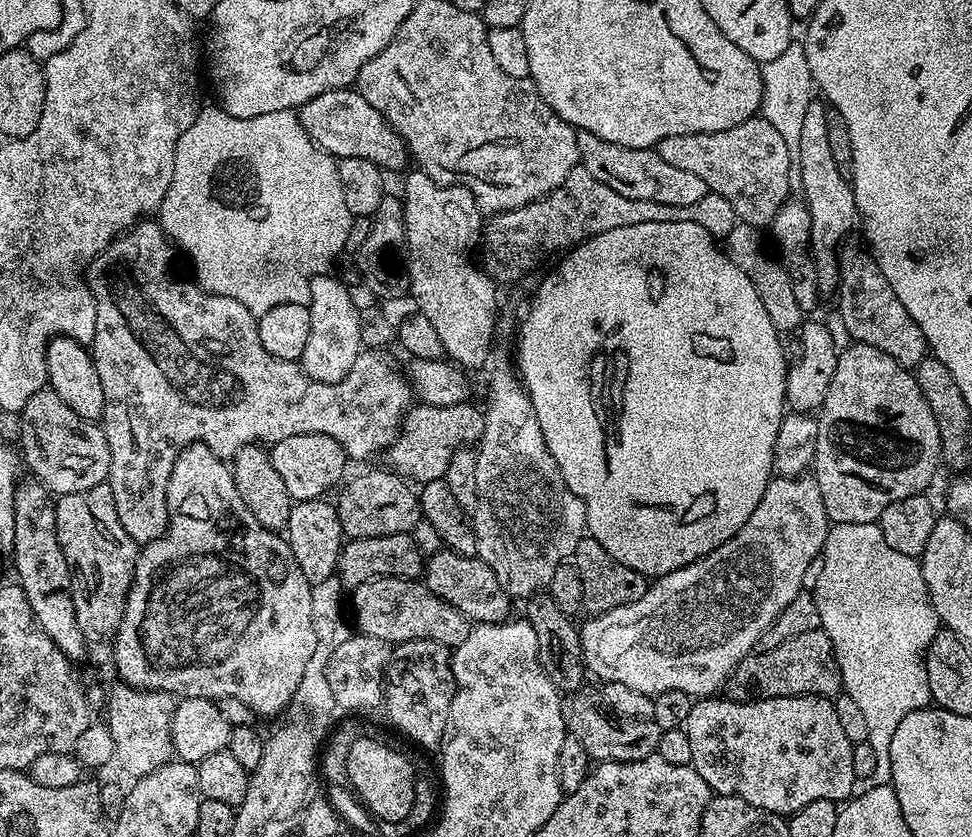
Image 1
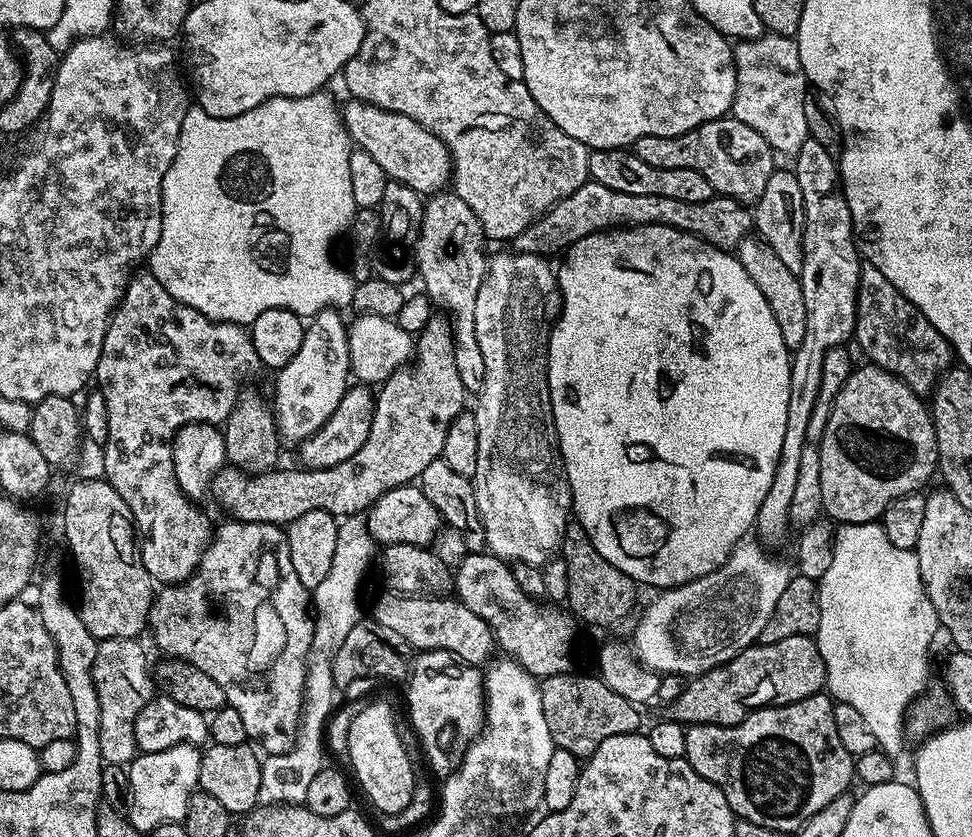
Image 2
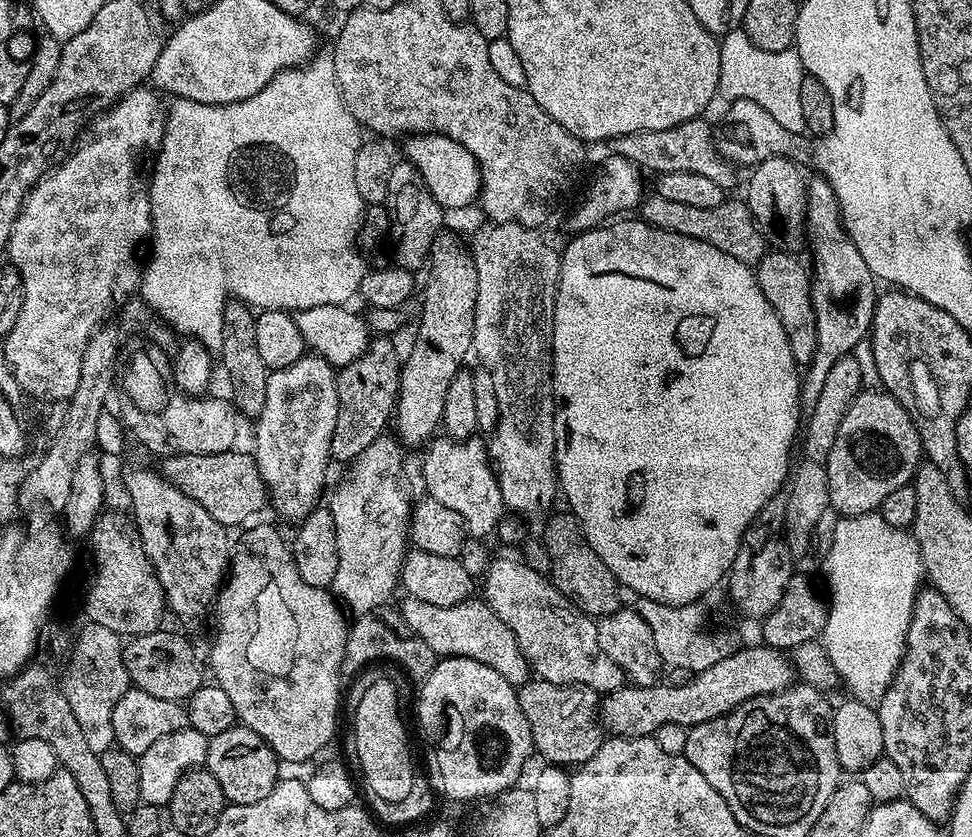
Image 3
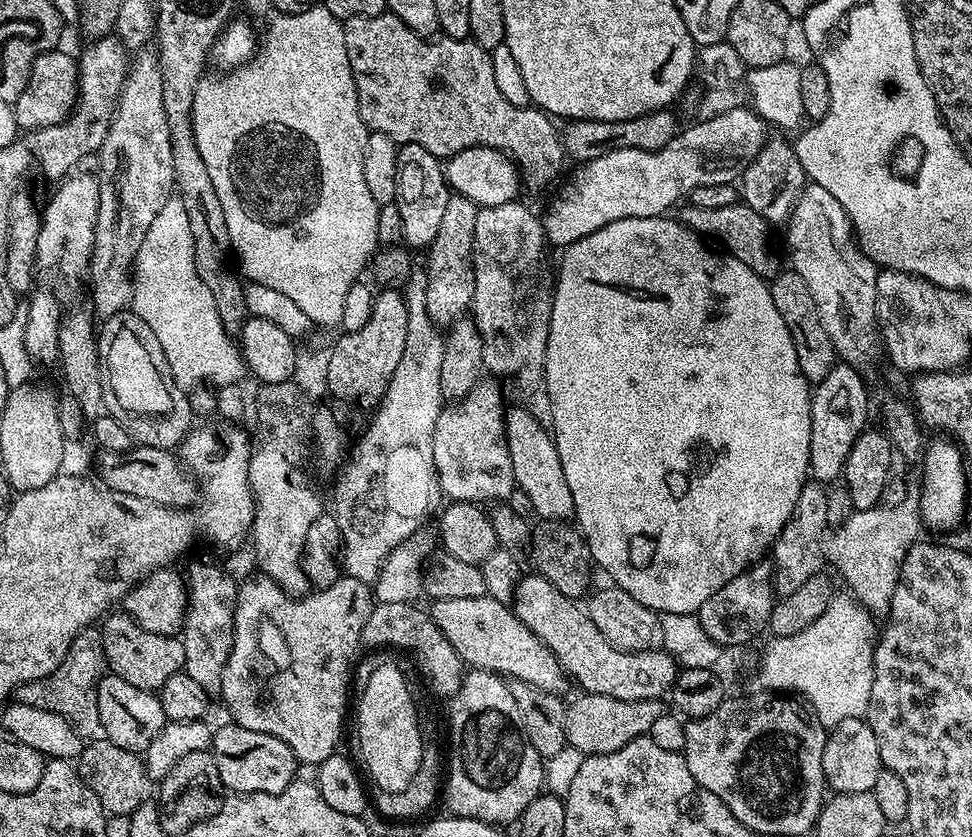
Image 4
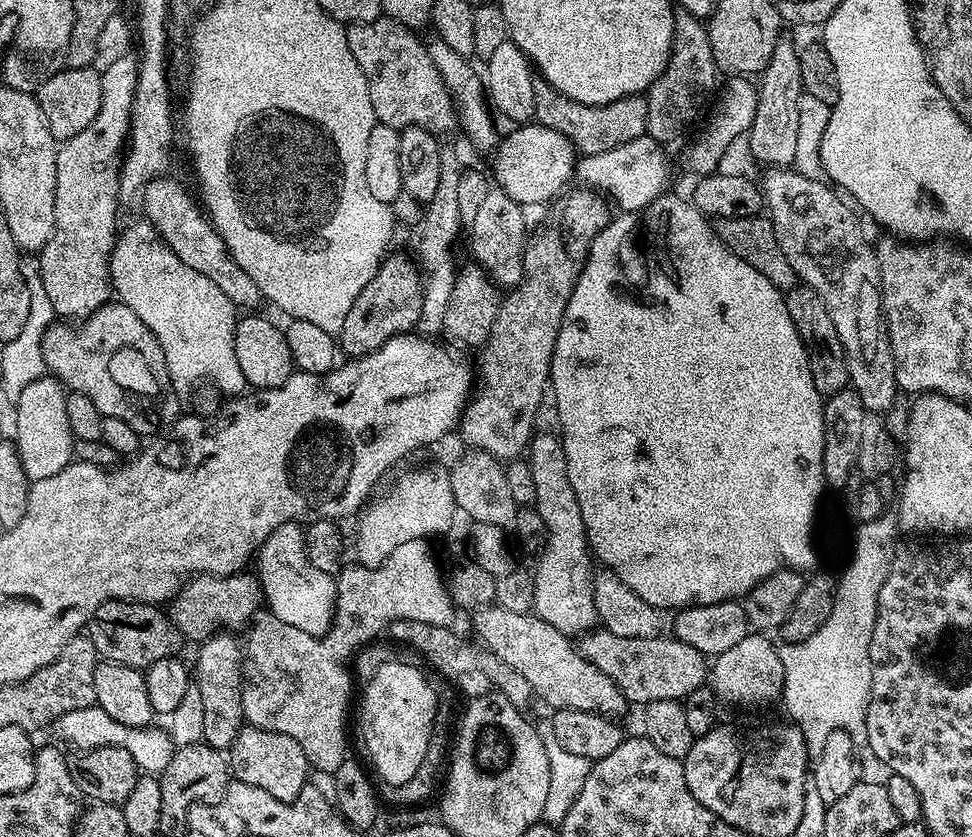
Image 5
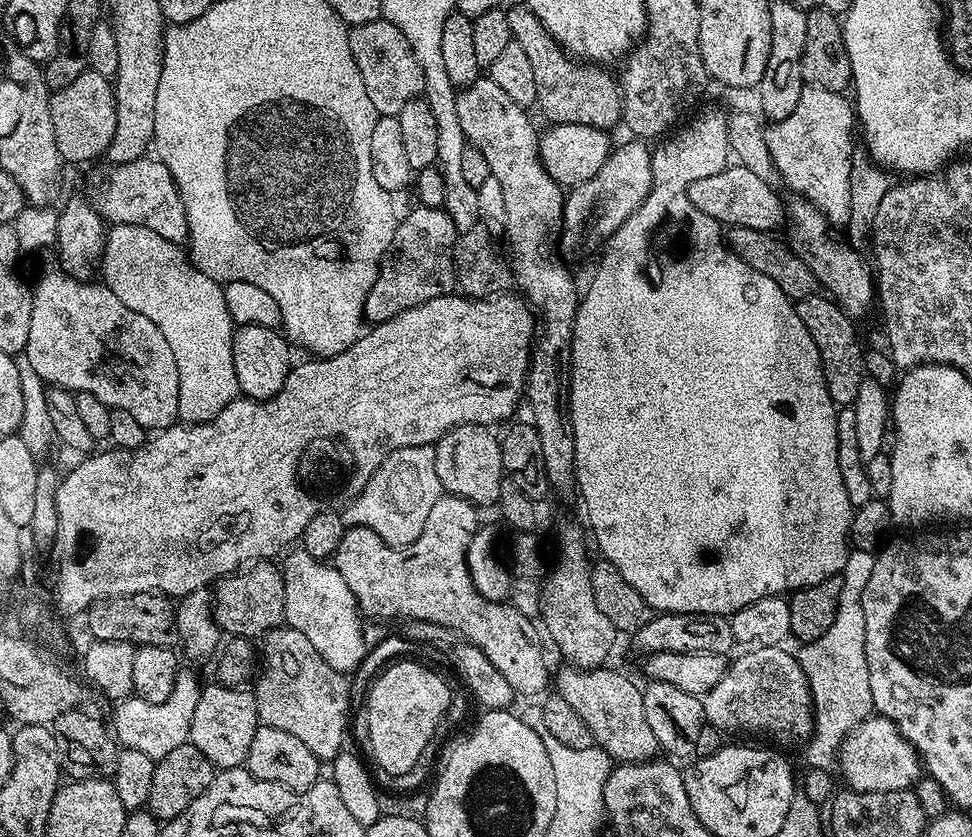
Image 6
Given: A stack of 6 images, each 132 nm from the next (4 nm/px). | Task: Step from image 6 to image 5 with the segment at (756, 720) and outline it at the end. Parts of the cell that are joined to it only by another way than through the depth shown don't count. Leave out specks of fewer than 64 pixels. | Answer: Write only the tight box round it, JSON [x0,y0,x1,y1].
[710,634,784,704]

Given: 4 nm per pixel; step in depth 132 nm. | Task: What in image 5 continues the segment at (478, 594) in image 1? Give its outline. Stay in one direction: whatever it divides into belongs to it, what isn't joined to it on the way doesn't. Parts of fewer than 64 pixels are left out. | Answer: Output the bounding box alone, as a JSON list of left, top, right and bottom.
[579,630,710,706]

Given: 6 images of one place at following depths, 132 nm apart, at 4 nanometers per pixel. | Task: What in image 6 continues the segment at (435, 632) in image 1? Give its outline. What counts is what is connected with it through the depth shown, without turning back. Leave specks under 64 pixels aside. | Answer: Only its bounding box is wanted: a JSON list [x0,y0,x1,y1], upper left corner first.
[554,666,658,764]

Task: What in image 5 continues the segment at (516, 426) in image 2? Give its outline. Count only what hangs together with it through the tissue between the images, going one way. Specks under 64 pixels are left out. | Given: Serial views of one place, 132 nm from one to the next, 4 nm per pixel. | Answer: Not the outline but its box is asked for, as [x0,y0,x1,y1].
[470,186,526,290]

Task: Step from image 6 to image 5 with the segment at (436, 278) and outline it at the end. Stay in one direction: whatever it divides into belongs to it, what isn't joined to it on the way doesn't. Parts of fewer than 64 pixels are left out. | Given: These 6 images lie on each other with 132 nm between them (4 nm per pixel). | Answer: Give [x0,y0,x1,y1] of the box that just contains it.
[338,256,422,358]

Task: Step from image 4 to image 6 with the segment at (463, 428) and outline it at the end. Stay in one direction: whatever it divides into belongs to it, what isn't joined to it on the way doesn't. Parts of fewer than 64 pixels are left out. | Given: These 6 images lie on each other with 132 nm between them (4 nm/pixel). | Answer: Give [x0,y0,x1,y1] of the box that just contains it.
[558,138,652,261]

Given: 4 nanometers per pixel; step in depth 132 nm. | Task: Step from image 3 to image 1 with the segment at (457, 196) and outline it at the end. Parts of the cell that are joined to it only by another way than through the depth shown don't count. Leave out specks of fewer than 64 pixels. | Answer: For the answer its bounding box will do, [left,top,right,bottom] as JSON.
[298,87,410,173]

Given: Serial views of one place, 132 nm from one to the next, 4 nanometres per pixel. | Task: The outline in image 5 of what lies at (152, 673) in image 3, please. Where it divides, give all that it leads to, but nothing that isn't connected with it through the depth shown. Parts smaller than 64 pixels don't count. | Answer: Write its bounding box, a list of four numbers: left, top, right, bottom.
[86,600,182,670]

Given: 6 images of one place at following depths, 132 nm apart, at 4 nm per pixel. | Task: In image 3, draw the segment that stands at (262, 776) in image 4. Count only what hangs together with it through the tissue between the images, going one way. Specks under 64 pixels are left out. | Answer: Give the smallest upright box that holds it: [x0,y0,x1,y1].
[206,726,280,804]

